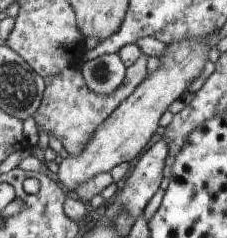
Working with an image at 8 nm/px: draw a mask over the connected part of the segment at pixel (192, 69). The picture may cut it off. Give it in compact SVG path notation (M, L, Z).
M187 40L168 45L159 58L160 68L152 72L134 89L134 92L118 105L113 115L94 133L85 151L78 156L69 155L59 165L58 178L68 194L75 194L86 181L100 173L110 172L118 163L130 164L132 159L146 147L150 135L155 135L158 119L184 93L188 84L200 76L202 65L206 63L208 47L204 40Z

